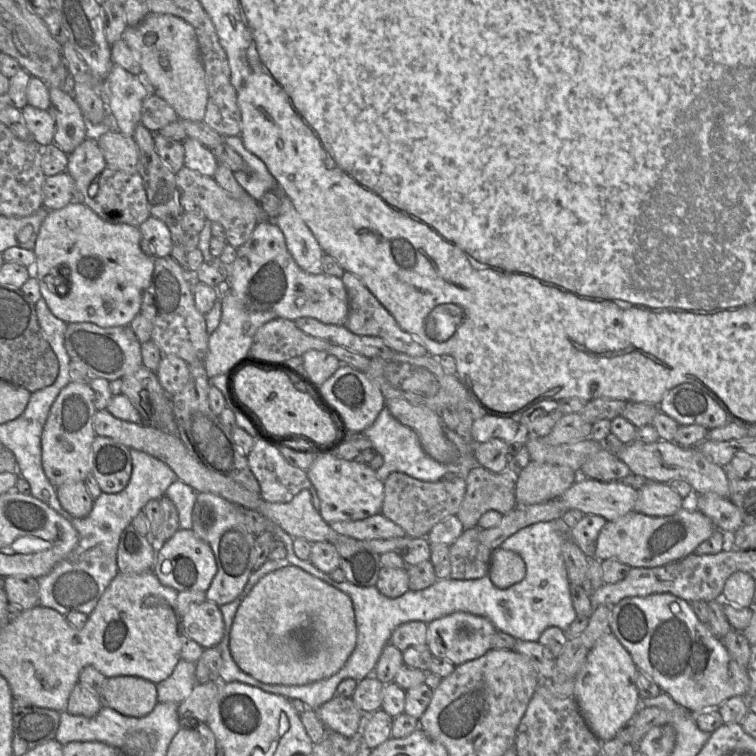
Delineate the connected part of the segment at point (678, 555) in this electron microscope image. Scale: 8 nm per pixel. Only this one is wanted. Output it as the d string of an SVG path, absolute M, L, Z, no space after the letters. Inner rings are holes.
M691 503L673 515L663 517L632 511L617 520L606 522L599 532L594 558L599 561L613 558L631 568L660 567L692 554L716 529L714 523L693 508Z

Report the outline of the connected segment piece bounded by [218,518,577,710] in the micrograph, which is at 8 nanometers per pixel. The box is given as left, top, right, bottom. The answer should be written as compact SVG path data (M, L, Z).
M561 518L526 526L500 544L499 548L518 553L526 565L526 575L523 580L507 589L499 589L494 586L488 575L473 580L455 580L448 577L437 579L433 585L423 590L408 590L397 598L388 598L382 595L376 586L358 587L349 582L339 583L332 580L329 574L317 569L310 561L299 559L293 549L294 538L270 519L266 520L266 531L272 532L275 539L283 542L287 551L286 558L281 560L268 559L259 569L254 570L243 589L244 593L240 602L266 574L287 565L299 567L350 597L355 612L357 644L344 666L329 678L307 685L269 685L252 678L236 665L229 649L229 632L225 629L224 636L218 645L222 658L219 680L221 683L241 682L271 694L284 696L287 699L298 699L306 705L307 709L317 710L331 700L336 695L338 685L344 679L350 678L359 682L373 675L383 648L390 643L392 632L401 624L410 621L428 624L455 612L467 612L487 618L497 630L509 634L517 640L538 642L541 634L548 627L557 627L566 631L577 617L572 604L570 582L562 554L564 531Z

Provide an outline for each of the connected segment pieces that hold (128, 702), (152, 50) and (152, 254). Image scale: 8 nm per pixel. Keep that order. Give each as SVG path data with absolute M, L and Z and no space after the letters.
M137 676L106 678L102 685L103 705L124 716L144 717L158 703L157 685Z
M149 14L138 25L127 26L122 39L136 56L144 76L151 85L151 92L165 100L176 111L179 119L203 121L208 103L208 87L194 27L171 14Z
M150 216L140 226L140 247L152 259L169 256L172 251L171 233L164 222Z

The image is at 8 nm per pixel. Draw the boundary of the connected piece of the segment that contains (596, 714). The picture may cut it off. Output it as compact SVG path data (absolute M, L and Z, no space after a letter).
M612 633L603 635L588 653L576 675L574 699L591 731L600 742L612 740L619 730L639 711L641 698L636 685L638 668L629 652Z

